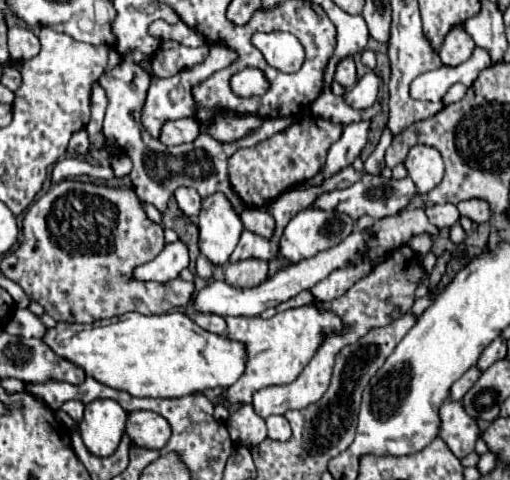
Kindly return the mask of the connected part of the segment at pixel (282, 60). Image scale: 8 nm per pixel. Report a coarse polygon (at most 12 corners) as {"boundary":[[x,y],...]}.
{"boundary":[[254,33],[270,66],[294,73],[304,47],[291,33]]}

